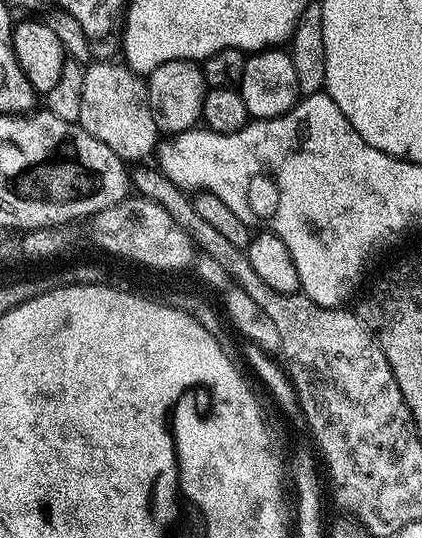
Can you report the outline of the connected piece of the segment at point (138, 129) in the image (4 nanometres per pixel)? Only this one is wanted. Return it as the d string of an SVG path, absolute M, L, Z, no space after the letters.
M98 60L93 63L95 66L87 65L85 67L86 75L84 76L84 92L80 92L80 116L77 123L84 127L92 136L96 136L96 140L100 140L100 144L108 144L108 148L112 148L112 152L116 152L116 156L120 156L123 160L131 160L130 158L142 158L138 160L146 160L146 158L155 153L156 147L160 142L160 131L156 128L156 120L152 120L152 108L150 107L150 92L147 83L143 81L139 75L135 74L129 66L118 60Z

